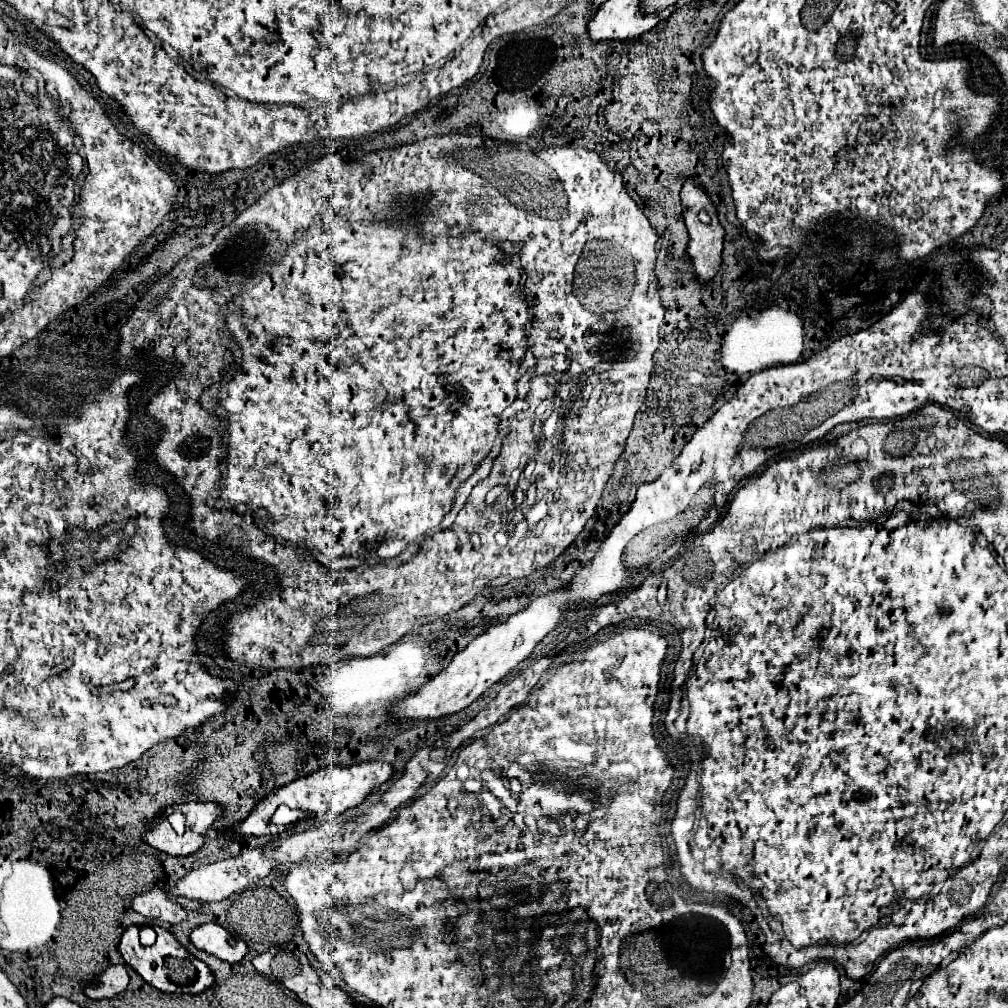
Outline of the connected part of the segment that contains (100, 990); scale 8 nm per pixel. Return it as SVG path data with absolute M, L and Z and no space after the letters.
M115 964L115 966L107 966L99 978L83 988L83 994L97 1000L97 998L113 998L119 992L123 992L129 986L129 976L123 964Z

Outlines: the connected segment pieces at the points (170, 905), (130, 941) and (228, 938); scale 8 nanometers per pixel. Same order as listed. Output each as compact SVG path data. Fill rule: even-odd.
M149 890L139 894L137 898L133 898L131 908L145 918L169 924L179 924L187 918L187 912L175 900L171 900L165 890Z
M129 926L119 942L119 952L123 956L123 960L153 988L161 990L161 992L181 992L183 988L173 984L165 970L163 970L163 962L169 954L183 954L187 952L175 938L171 932L167 932L161 926L153 926L157 932L157 942L153 946L143 946L139 942L139 928L137 926Z
M215 922L193 928L193 932L189 934L189 940L193 942L195 948L199 948L219 960L225 960L229 964L241 962L243 956L249 952L249 948L243 940L229 934L223 926L215 924Z

